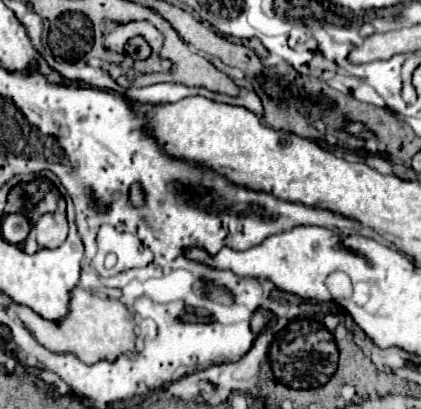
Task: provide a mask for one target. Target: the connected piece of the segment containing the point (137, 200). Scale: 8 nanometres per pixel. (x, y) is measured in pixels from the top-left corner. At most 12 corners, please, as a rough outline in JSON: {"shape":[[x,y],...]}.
{"shape":[[139,182],[129,188],[131,206],[145,204],[145,190]]}

